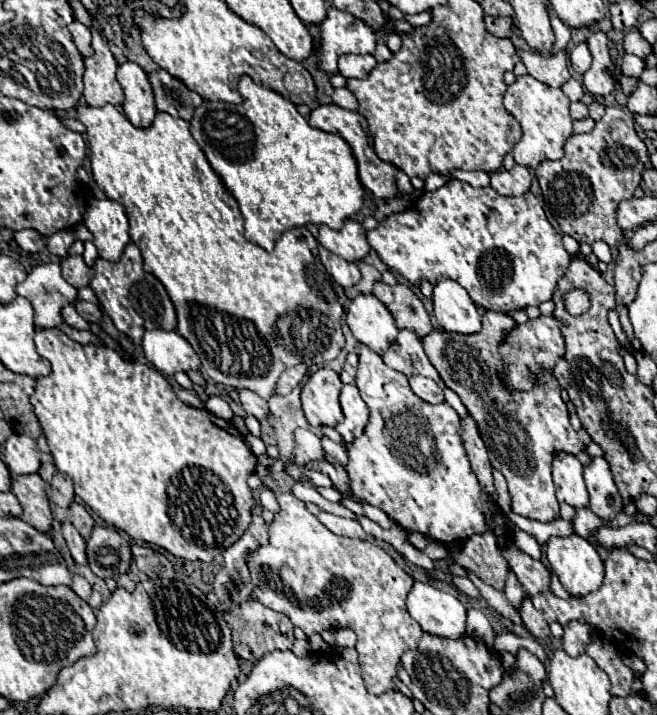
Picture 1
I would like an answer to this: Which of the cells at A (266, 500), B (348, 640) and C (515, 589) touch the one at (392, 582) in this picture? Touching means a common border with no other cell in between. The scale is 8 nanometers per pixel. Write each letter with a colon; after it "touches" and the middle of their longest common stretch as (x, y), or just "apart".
A: touches (278, 504)
B: touches (352, 630)
C: apart

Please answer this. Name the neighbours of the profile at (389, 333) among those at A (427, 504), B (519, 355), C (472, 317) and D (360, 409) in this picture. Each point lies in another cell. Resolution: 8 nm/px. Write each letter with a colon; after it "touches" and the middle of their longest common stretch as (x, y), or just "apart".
A: touches (370, 348)
B: apart
C: apart
D: apart

